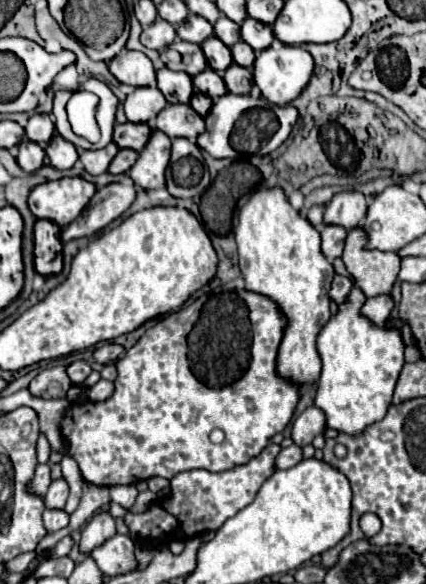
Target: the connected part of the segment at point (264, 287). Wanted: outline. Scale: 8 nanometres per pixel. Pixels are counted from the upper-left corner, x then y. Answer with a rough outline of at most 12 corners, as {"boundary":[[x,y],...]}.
{"boundary":[[281,187],[239,209],[245,287],[289,319],[277,373],[317,381],[333,265]]}

